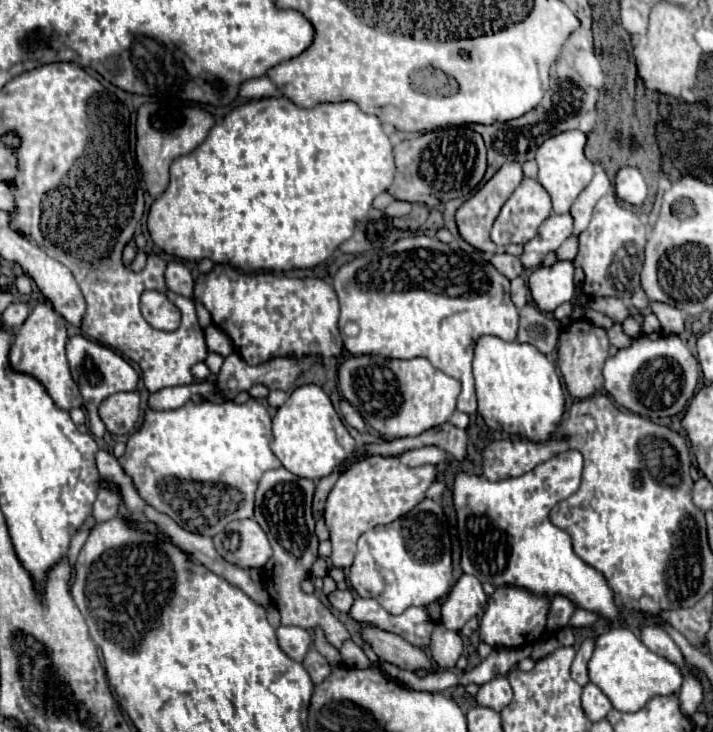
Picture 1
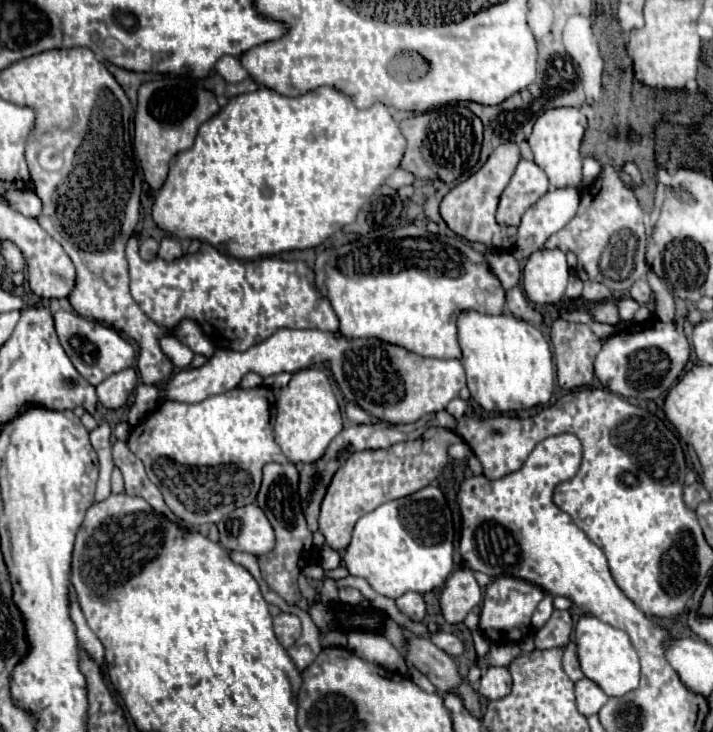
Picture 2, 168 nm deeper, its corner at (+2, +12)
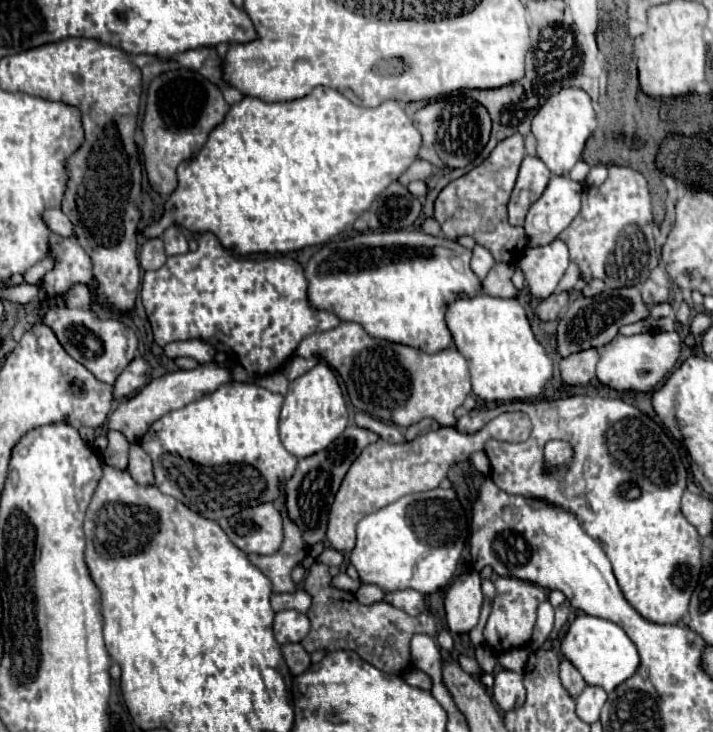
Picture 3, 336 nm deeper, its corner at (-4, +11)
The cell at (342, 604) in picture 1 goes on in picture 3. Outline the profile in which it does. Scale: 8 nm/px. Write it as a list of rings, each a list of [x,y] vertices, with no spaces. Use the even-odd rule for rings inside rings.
[[[360,585],[360,589],[356,591],[356,599],[362,605],[372,605],[384,599],[384,591],[378,585]]]

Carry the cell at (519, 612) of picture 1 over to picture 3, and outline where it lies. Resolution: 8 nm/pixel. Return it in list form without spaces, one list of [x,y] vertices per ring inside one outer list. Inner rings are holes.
[[[496,577],[494,579],[496,585],[496,597],[492,603],[492,613],[490,619],[484,627],[484,639],[488,643],[488,647],[500,655],[504,651],[510,651],[514,647],[524,647],[530,641],[532,635],[532,627],[536,623],[536,607],[546,601],[546,589],[516,577]]]

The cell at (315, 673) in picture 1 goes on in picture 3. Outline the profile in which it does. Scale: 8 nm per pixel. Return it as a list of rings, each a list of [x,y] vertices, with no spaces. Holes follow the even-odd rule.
[[[290,643],[290,645],[282,645],[282,657],[290,669],[292,675],[300,675],[310,667],[310,655],[302,649],[300,643]]]

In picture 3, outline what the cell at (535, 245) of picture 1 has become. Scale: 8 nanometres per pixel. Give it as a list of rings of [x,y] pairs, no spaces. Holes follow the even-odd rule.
[[[554,175],[548,181],[542,197],[528,211],[528,217],[526,217],[526,223],[524,223],[526,237],[528,237],[528,245],[530,247],[546,245],[552,239],[556,239],[558,233],[562,229],[566,229],[572,223],[572,219],[580,213],[580,195],[582,195],[582,185],[580,183],[572,181],[568,175],[562,175],[562,177]]]

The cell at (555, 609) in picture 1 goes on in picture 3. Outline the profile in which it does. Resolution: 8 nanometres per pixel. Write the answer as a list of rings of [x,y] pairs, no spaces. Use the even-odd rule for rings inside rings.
[[[544,601],[538,605],[538,619],[534,625],[532,639],[530,639],[530,647],[534,651],[546,643],[546,639],[552,633],[552,627],[554,627],[554,607],[550,605],[550,601]]]

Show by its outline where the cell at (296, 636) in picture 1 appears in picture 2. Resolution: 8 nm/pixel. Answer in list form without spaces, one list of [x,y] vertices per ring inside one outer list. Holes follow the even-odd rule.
[[[282,612],[280,616],[274,618],[274,632],[276,632],[276,638],[278,642],[284,646],[284,648],[290,648],[298,638],[300,638],[300,618],[296,614],[288,614],[288,612]]]

